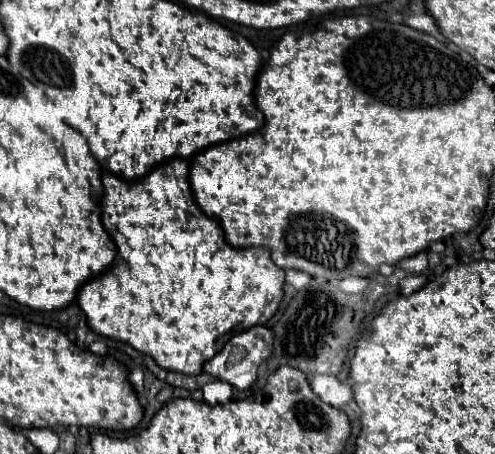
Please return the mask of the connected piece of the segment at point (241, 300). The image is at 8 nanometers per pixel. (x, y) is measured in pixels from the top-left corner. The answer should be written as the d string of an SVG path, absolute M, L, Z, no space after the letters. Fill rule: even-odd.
M185 159L163 161L141 179L121 179L105 171L101 181L101 223L115 241L117 255L109 271L89 279L77 291L77 303L87 317L87 325L97 335L123 341L151 355L167 371L199 375L201 363L219 351L219 341L225 333L263 325L275 315L283 297L285 271L277 269L269 251L263 247L237 249L225 243L219 223L209 219L193 203L189 163Z

